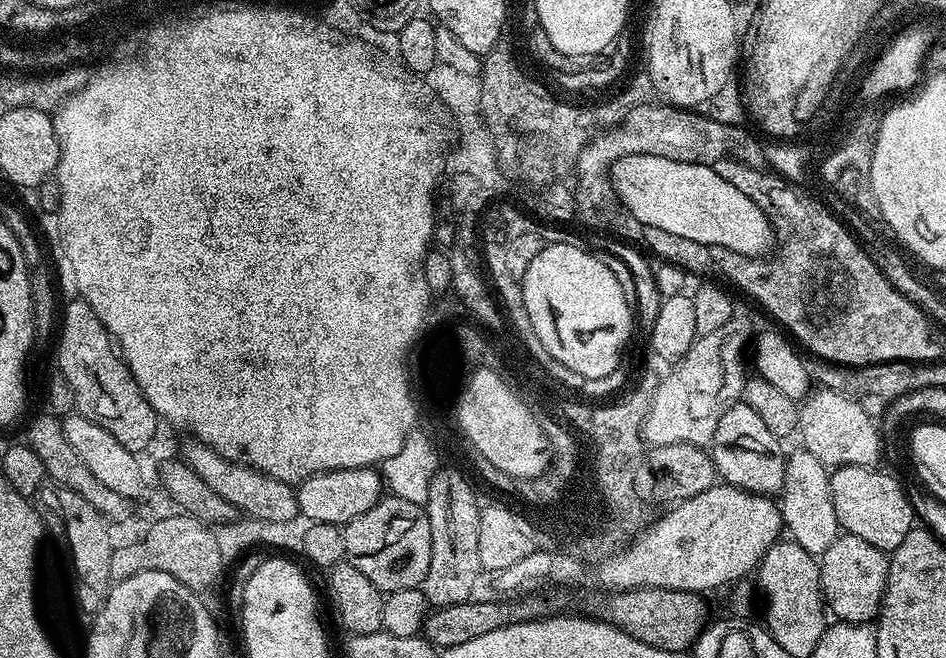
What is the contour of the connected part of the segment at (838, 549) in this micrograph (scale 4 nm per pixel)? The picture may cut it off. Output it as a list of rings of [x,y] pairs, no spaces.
[[[840,534],[832,545],[819,557],[820,586],[824,589],[824,598],[837,621],[845,624],[862,624],[871,621],[877,615],[884,598],[884,587],[888,577],[889,557],[882,550],[870,546],[870,542],[862,542],[862,538]]]

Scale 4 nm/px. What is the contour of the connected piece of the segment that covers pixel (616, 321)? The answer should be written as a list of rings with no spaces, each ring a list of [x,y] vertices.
[[[575,242],[547,244],[530,262],[520,295],[530,326],[534,326],[534,334],[538,334],[538,342],[542,342],[550,358],[562,362],[562,366],[574,370],[586,380],[600,379],[621,367],[620,355],[632,336],[632,326],[634,328],[634,308],[626,302],[626,294],[622,294],[614,274],[610,274],[599,255],[579,248]]]

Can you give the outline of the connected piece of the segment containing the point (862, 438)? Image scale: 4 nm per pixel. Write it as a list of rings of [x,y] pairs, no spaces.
[[[817,387],[804,397],[799,410],[798,436],[804,439],[802,448],[823,464],[853,464],[870,468],[881,463],[881,429],[877,421],[858,406],[858,402],[850,402],[850,398],[842,398],[842,394],[834,394],[834,390],[829,388]]]

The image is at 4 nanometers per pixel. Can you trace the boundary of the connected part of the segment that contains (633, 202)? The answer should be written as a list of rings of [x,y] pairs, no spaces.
[[[638,153],[637,156],[624,155],[613,160],[610,181],[617,198],[624,203],[624,209],[634,218],[638,218],[638,222],[644,227],[658,227],[666,230],[666,234],[690,238],[693,242],[707,246],[726,247],[727,250],[737,251],[740,257],[764,258],[769,255],[772,238],[774,239],[772,220],[737,187],[730,186],[727,179],[719,176],[712,166],[652,157],[646,153]]]

